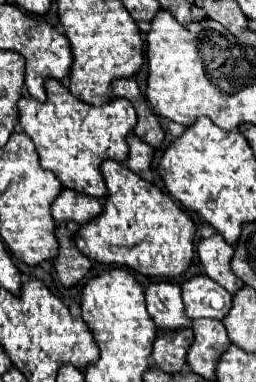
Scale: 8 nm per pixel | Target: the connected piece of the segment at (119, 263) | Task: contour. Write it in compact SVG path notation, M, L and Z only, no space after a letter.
M105 160L101 166L107 184L107 200L103 212L83 224L75 236L77 248L93 262L117 268L131 268L149 278L177 278L193 262L195 224L155 184L131 172L125 164Z

